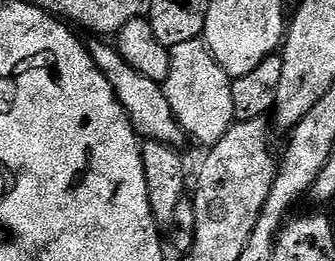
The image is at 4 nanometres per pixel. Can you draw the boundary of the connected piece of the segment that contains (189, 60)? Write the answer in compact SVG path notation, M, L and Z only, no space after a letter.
M203 39L182 42L182 46L174 46L170 51L170 74L162 82L170 110L191 139L193 136L205 146L218 143L234 123L232 80L208 51L208 45Z

